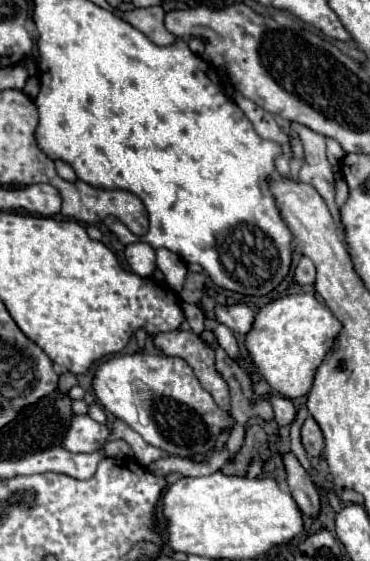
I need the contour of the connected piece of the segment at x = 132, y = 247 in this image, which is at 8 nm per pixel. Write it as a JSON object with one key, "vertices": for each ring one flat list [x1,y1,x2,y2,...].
{"vertices":[[145,242,129,244,125,248,125,258,127,258,129,266,133,268,133,272,143,278,151,276,155,270,155,250,151,246,147,246]]}

